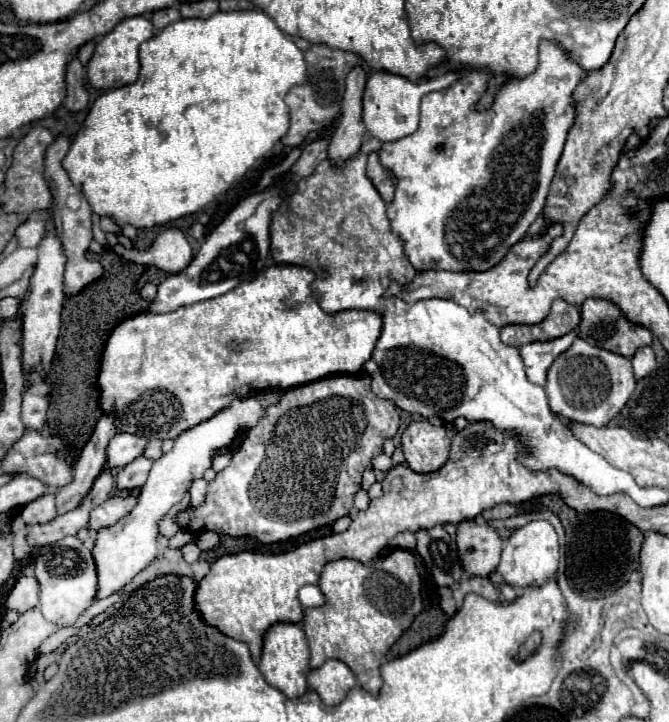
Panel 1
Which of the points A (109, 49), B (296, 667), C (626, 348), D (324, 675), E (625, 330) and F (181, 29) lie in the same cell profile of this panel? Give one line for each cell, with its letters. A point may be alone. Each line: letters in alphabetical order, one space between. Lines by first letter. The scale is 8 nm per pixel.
A
B
C E
D
F

